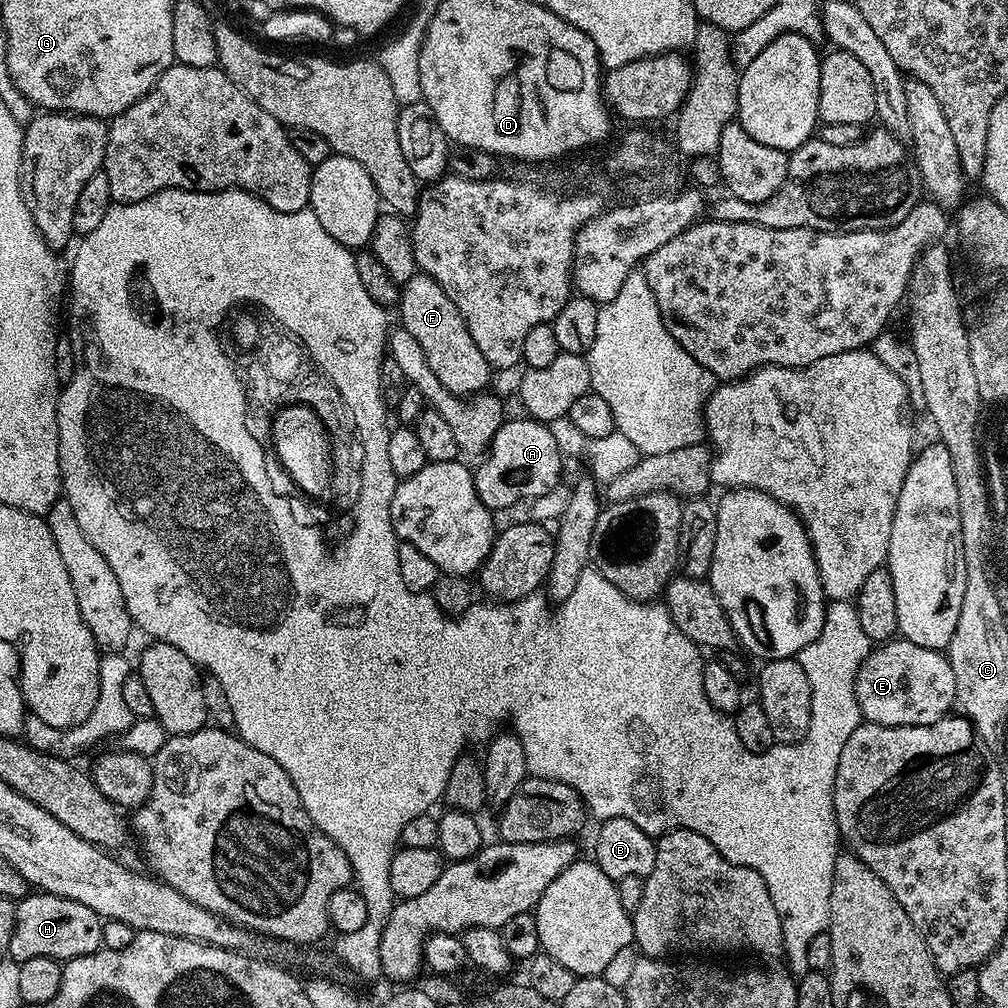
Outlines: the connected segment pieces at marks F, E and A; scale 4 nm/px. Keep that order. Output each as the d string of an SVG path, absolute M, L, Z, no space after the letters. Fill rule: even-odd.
M417 274L406 281L400 288L399 312L399 323L418 340L418 344L425 352L430 370L438 376L438 381L442 382L446 389L461 398L471 398L483 393L489 387L487 384L490 369L486 358L482 358L482 350L478 350L478 346L474 346L474 338L470 338L470 330L466 330L466 322L462 318L462 314L458 314L458 306L454 306L454 302L450 302L450 298L446 298L446 290L442 290L442 286L438 286L438 282L434 282L434 278Z
M893 638L879 646L873 647L872 653L865 658L856 675L856 701L860 707L861 717L869 724L882 726L926 726L938 722L943 716L949 715L956 704L956 691L954 690L954 670L950 670L950 662L943 651L926 646L918 646L914 642L903 638Z
M508 418L494 434L480 469L474 472L478 498L487 508L507 510L520 500L554 490L560 483L560 444L547 423L531 418Z

